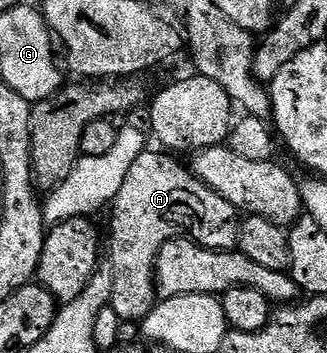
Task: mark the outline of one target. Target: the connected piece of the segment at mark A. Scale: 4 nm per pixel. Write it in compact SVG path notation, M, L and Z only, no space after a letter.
M145 152L137 157L136 162L128 171L128 176L117 192L113 203L114 215L110 218L110 238L108 234L108 268L114 273L112 280L112 296L110 306L116 316L124 322L141 323L148 316L151 303L146 302L148 280L154 276L154 261L158 258L160 248L173 238L190 238L196 244L207 246L210 250L233 250L238 244L238 227L240 212L224 196L212 192L199 178L195 178L189 169L186 170L177 162L177 157L166 152L152 154Z

